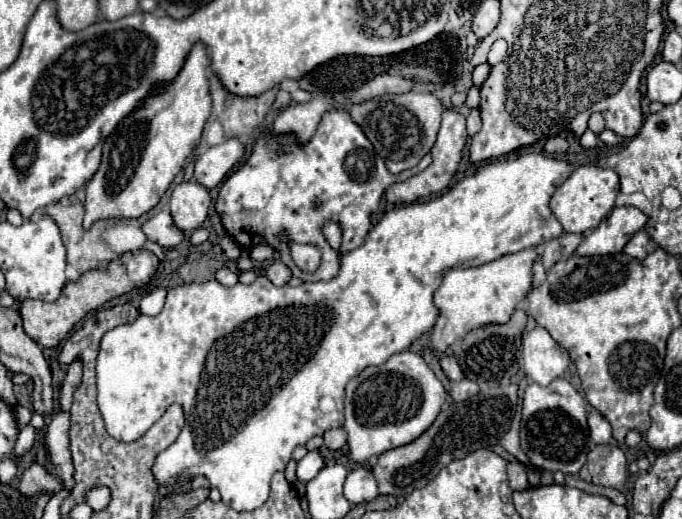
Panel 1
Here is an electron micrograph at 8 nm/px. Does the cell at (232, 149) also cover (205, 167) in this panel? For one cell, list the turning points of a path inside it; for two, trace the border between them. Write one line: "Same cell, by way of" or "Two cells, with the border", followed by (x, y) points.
Same cell, by way of (216, 170)

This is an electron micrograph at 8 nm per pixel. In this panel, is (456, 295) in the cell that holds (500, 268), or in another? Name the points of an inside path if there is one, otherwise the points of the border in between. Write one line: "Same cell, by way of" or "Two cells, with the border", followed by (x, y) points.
Same cell, by way of (477, 286)

